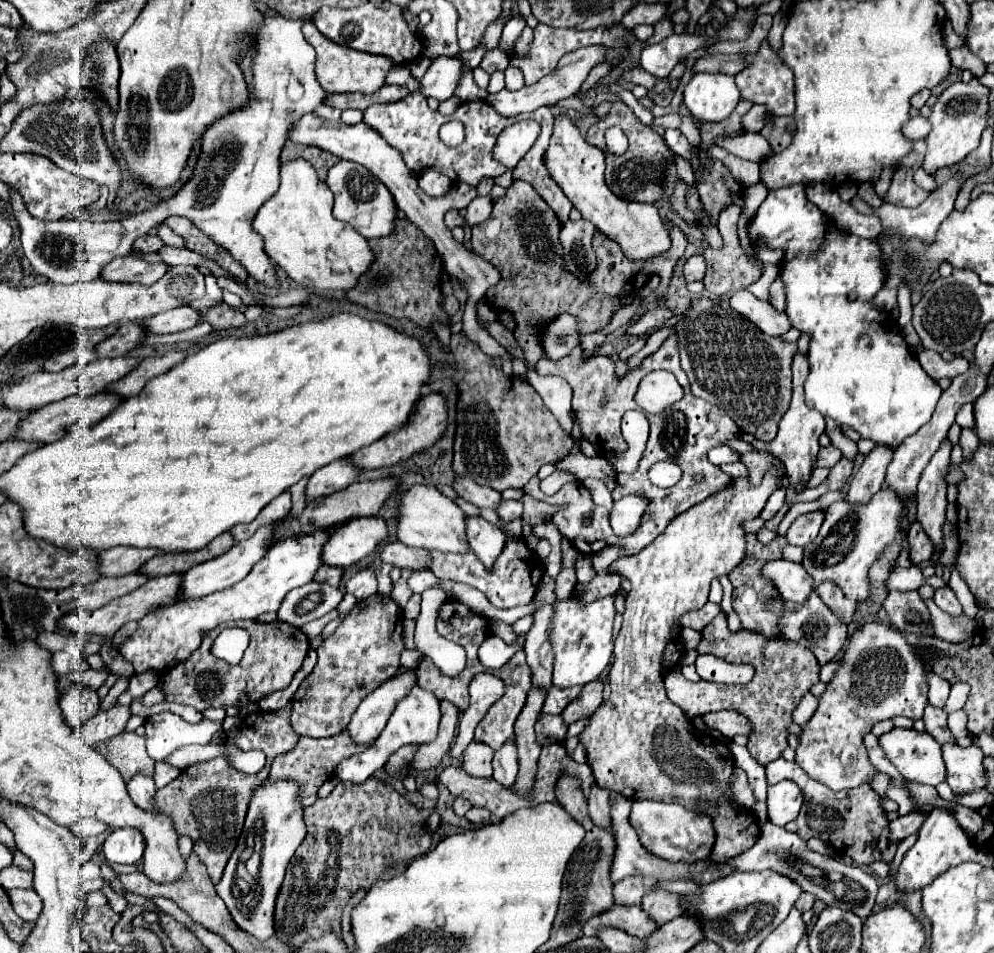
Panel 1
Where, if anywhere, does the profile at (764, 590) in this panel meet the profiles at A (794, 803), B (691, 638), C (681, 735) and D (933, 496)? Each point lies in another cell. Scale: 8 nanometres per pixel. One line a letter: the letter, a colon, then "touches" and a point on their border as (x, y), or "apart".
A: apart
B: apart
C: touches (744, 555)
D: apart

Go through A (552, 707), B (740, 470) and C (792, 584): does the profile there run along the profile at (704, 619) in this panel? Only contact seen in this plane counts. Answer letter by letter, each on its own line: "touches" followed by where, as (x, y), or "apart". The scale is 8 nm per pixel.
A: apart
B: apart
C: apart

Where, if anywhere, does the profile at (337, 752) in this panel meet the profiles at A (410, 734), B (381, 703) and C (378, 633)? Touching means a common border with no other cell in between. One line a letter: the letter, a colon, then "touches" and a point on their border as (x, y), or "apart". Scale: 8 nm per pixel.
A: touches (346, 757)
B: touches (352, 741)
C: touches (322, 737)

